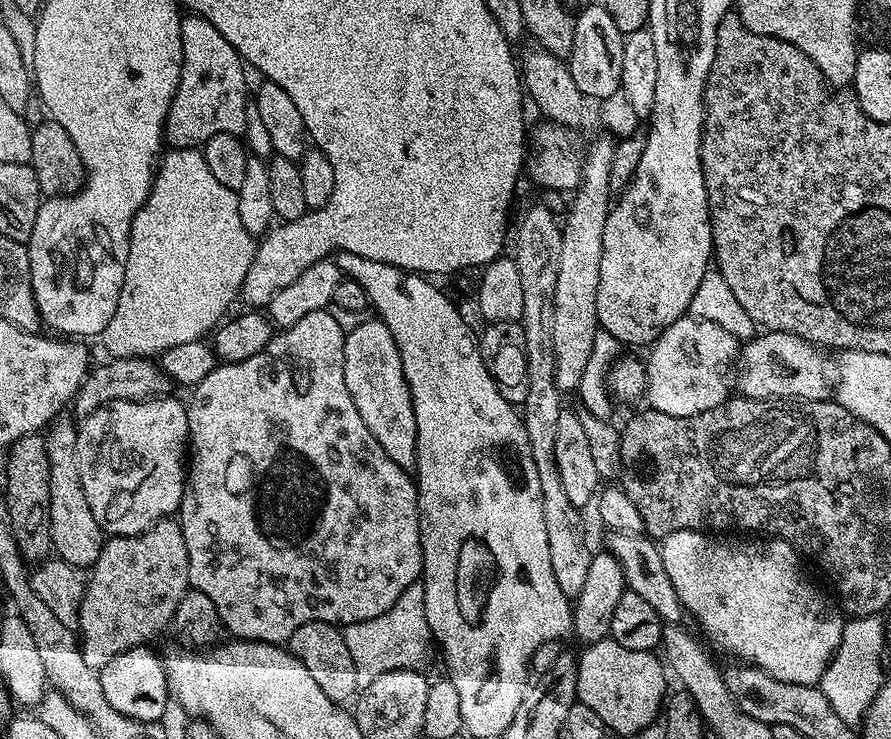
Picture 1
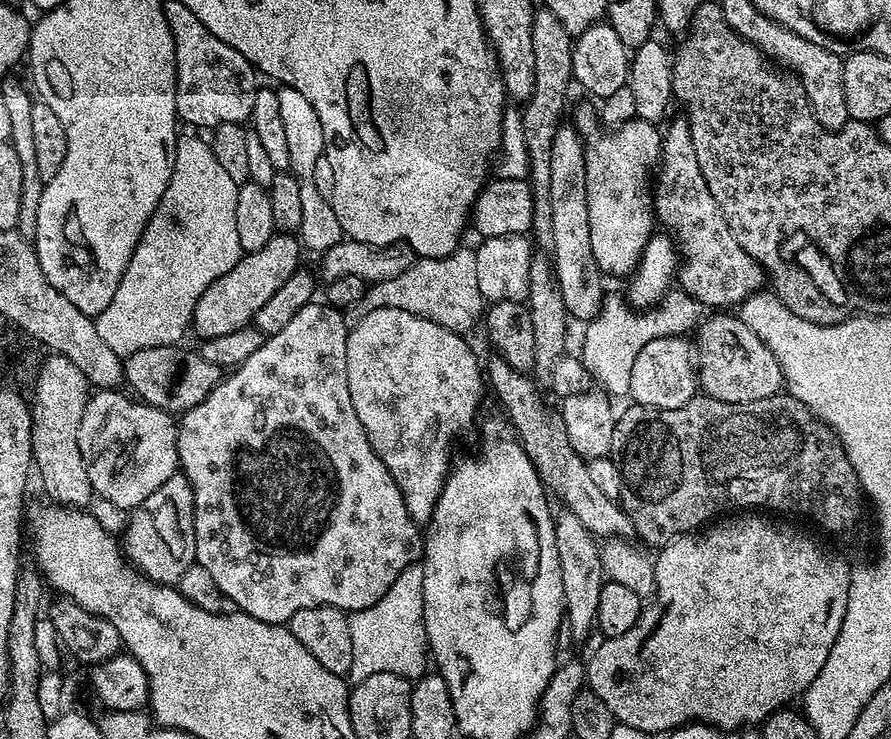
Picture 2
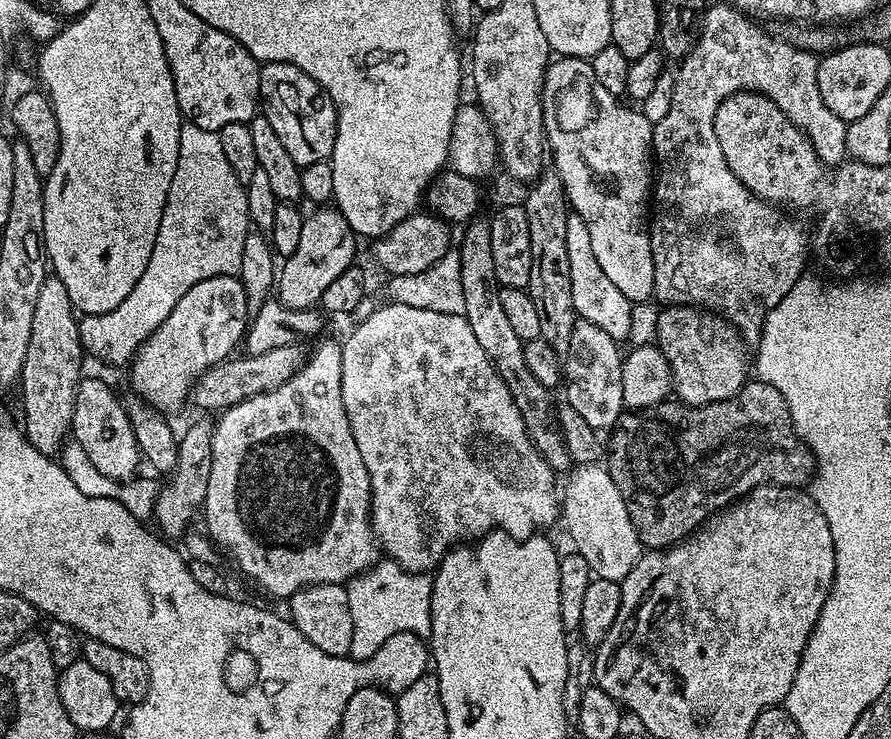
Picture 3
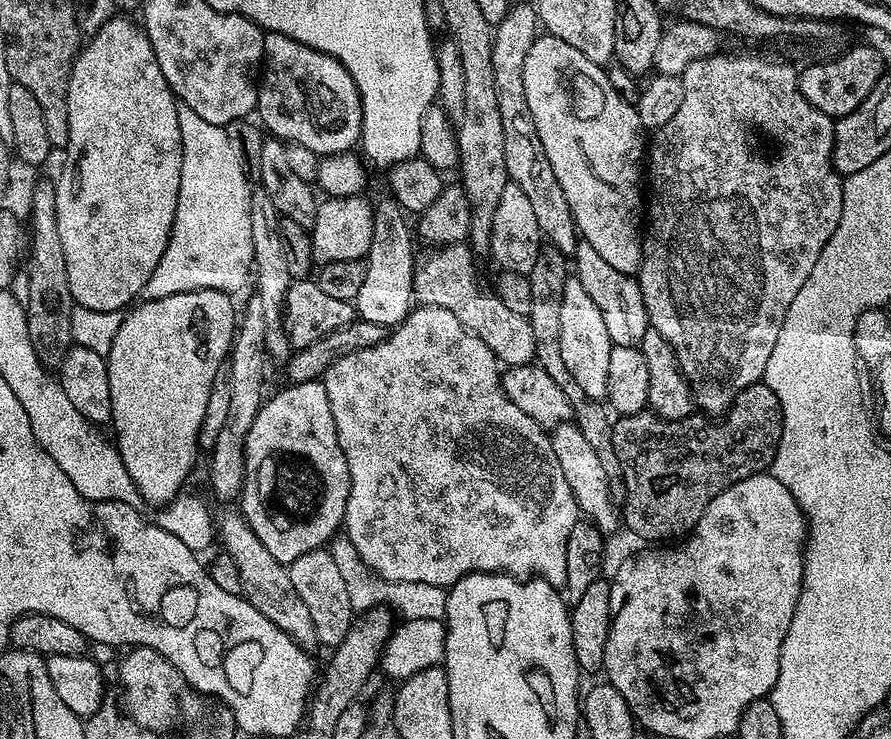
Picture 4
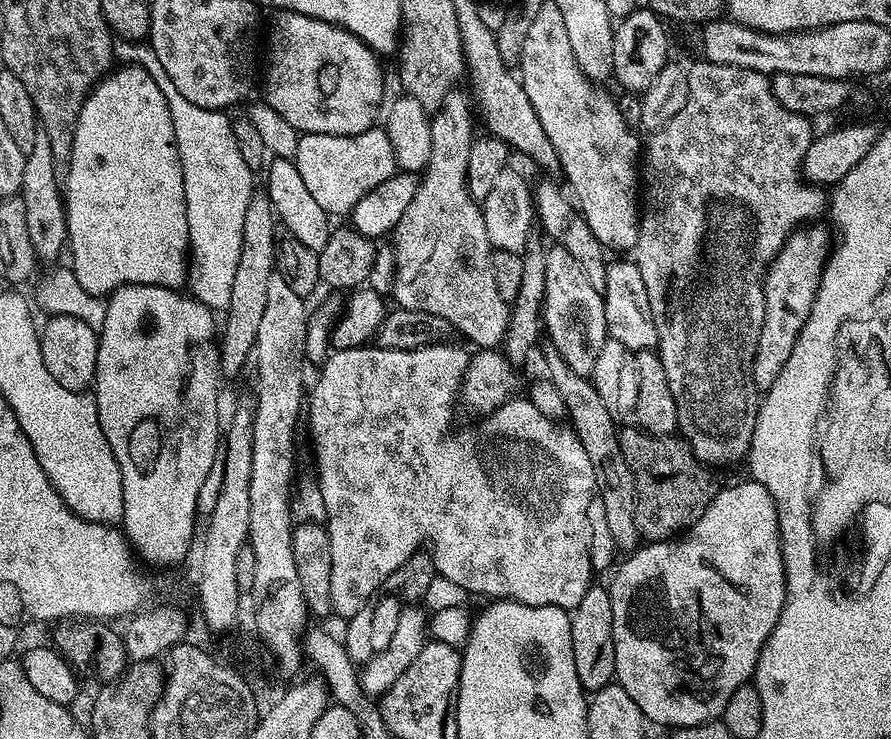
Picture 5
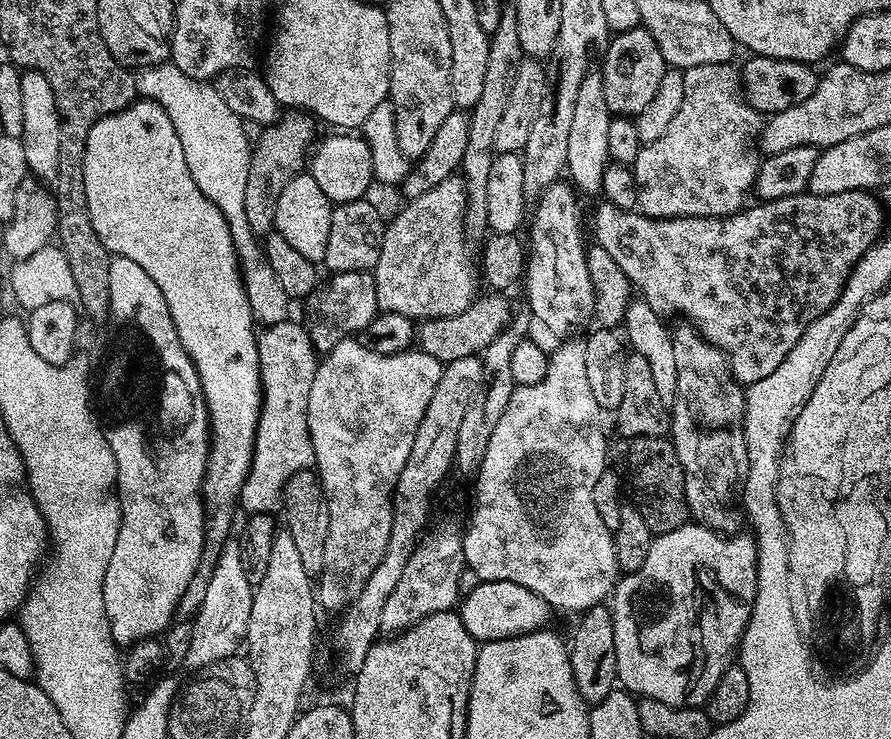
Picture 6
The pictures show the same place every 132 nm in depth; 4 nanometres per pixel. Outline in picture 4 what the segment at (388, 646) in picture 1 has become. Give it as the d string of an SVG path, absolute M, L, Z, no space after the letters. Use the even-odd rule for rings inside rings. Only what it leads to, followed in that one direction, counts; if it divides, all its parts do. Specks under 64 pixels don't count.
M337 534L332 540L330 551L342 579L346 581L346 591L350 594L350 606L353 613L363 614L370 608L377 606L391 606L397 613L401 612L404 620L414 618L430 618L443 620L446 610L447 591L438 586L430 586L430 582L406 582L405 584L389 584L379 576L372 575L368 567L362 562L358 550L348 541L347 535Z

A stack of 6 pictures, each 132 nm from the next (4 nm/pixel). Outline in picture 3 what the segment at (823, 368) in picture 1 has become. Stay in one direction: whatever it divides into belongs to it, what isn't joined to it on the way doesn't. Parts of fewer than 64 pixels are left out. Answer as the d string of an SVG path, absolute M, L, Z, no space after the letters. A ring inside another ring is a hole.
M664 306L657 314L655 347L670 366L672 392L682 404L713 404L734 398L749 383L750 352L727 320L695 306Z

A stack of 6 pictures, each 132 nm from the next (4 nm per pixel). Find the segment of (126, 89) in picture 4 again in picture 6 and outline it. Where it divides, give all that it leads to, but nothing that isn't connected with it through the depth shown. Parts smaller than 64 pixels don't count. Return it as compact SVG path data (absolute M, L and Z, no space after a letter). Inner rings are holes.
M138 98L126 110L110 114L92 127L86 138L84 177L90 222L94 222L94 230L104 243L104 249L112 256L125 256L138 262L138 266L142 266L142 270L158 282L158 290L162 290L162 298L166 298L170 318L178 330L180 344L194 362L200 379L208 407L210 443L202 489L206 513L204 552L192 581L206 590L210 586L210 578L214 578L214 566L220 551L229 543L232 511L237 511L240 488L252 465L262 395L256 345L258 332L254 327L248 294L244 291L230 226L222 210L218 210L218 206L214 206L214 202L198 190L190 174L190 166L186 166L182 142L178 142L178 134L174 134L174 122L170 122L170 114L166 114L166 110L153 100Z

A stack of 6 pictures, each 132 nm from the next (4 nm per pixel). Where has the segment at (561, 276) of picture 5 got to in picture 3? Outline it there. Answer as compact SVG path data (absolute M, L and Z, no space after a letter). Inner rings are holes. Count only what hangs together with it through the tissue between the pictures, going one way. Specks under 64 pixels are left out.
M577 319L570 334L570 350L562 364L562 380L568 383L567 407L573 408L583 421L597 430L611 430L625 411L622 398L622 359L621 345L610 334L598 330L590 322Z

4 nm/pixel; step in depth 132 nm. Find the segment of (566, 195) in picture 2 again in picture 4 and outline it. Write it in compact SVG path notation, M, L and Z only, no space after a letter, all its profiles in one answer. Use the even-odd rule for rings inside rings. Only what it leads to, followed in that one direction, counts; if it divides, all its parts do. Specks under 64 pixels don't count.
M583 242L576 245L574 276L582 282L583 289L586 294L590 294L590 299L597 304L598 310L602 310L602 319L606 321L606 334L610 334L613 345L631 348L639 346L642 334L646 334L650 326L642 302L639 279L614 270L614 266L609 266L598 254L598 250L594 250L594 246Z

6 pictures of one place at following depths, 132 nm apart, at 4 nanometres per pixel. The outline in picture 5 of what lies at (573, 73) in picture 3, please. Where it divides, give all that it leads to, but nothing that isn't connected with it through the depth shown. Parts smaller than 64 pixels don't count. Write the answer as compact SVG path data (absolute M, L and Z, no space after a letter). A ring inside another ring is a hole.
M546 2L538 10L534 23L530 25L526 46L522 46L518 79L520 85L526 90L526 98L530 98L534 106L534 114L538 114L538 122L542 122L542 130L546 138L550 138L550 142L554 142L554 150L558 150L562 176L568 179L567 187L583 214L584 220L590 226L590 230L594 230L594 238L598 238L598 242L608 250L612 248L635 249L640 233L640 209L642 207L640 197L642 188L638 183L638 165L642 160L642 140L635 136L636 132L623 120L619 112L617 97L613 94L611 96L604 89L606 87L591 80L581 70L574 56L570 37L566 32L563 14L553 2Z

